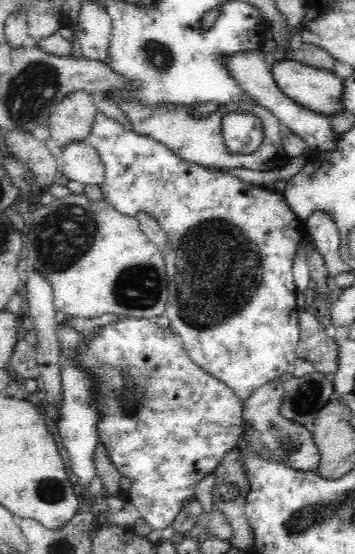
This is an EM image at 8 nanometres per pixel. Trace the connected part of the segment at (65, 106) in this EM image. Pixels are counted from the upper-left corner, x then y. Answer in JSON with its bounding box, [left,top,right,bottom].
[48,89,97,150]

